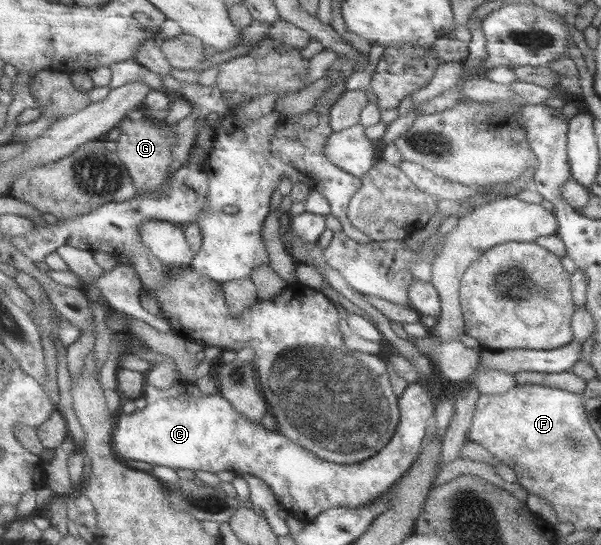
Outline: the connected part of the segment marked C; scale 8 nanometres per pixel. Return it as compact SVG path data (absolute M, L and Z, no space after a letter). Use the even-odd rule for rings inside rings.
M179 381L174 383L170 389L156 388L154 383L147 382L145 386L145 396L147 400L147 405L145 409L138 410L132 416L120 416L117 425L115 426L115 451L121 458L130 460L140 460L147 462L151 465L157 464L158 466L164 465L170 468L175 468L176 470L187 468L188 470L205 470L208 472L222 472L224 470L234 472L236 471L238 475L242 474L254 474L258 478L264 480L264 482L272 487L272 490L277 496L278 502L281 504L282 508L287 510L287 513L299 519L302 522L308 522L309 520L314 520L321 512L327 511L329 508L338 507L350 507L350 508L363 508L363 506L373 503L376 499L379 499L380 495L383 495L392 485L397 484L397 480L404 477L406 472L413 466L413 464L419 459L421 452L423 451L423 446L425 441L430 435L430 427L432 425L433 416L435 414L435 408L437 399L434 396L430 396L430 392L422 386L422 384L409 383L404 394L399 398L399 408L401 409L401 421L399 427L397 428L395 435L392 437L390 443L388 443L378 454L371 456L370 459L363 460L362 462L355 462L352 464L340 464L335 462L328 462L324 460L324 457L316 456L314 452L306 450L304 446L300 446L296 441L290 440L284 433L281 433L278 429L274 431L264 428L264 424L260 421L255 421L249 419L246 415L240 414L232 404L230 400L226 400L220 390L216 391L214 394L204 394L195 383Z

